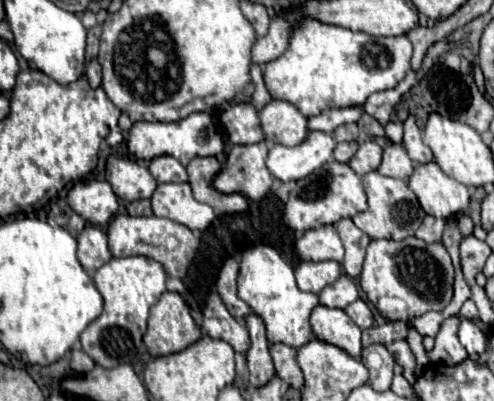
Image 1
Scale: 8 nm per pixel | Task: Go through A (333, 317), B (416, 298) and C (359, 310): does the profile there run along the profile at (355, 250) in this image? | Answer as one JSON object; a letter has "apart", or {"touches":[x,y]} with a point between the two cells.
{"A":"apart","B":{"touches":[364,259]},"C":"apart"}

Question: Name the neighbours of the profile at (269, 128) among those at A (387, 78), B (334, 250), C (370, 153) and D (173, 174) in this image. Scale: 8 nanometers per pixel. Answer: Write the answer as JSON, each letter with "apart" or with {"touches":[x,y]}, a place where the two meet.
{"A":{"touches":[293,105]},"B":"apart","C":"apart","D":"apart"}

